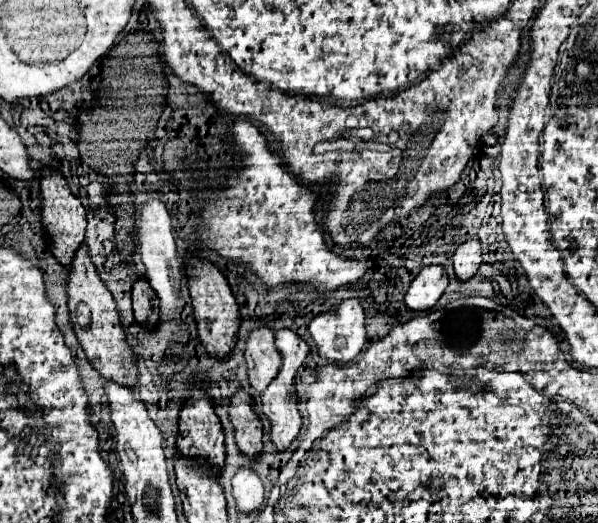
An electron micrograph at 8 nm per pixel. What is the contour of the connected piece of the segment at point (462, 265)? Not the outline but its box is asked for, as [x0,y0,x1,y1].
[453,238,481,280]

